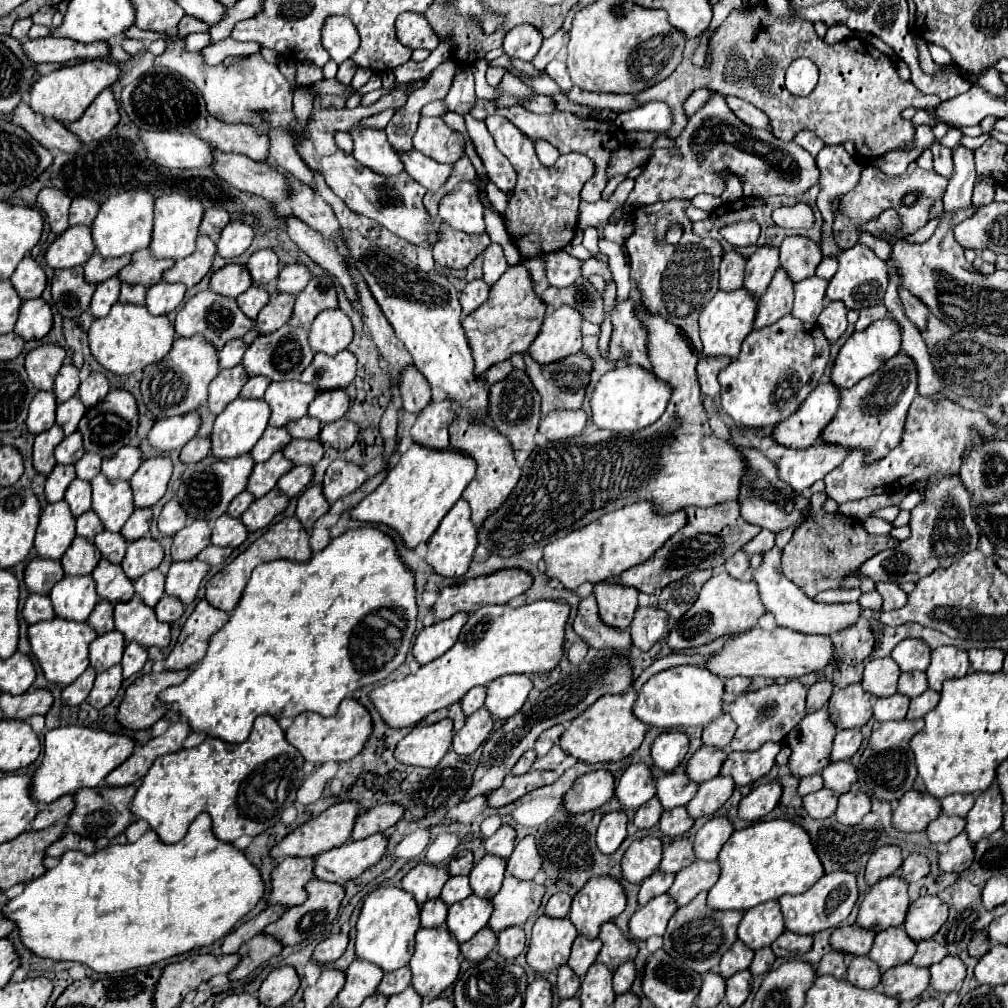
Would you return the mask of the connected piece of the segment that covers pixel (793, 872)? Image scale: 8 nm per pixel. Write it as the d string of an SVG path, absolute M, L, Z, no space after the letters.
M790 820L756 822L736 830L718 856L722 874L708 892L712 910L748 910L784 894L802 894L824 876L808 832Z

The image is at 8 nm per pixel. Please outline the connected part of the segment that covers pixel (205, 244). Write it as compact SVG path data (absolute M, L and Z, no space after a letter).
M198 236L196 252L186 256L184 260L178 260L170 270L164 272L166 282L182 282L186 288L196 286L212 268L216 256L216 244L208 236Z

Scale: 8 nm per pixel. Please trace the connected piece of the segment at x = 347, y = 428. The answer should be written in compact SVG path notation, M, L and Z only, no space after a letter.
M340 418L336 422L324 424L324 428L320 432L320 442L328 444L336 450L346 450L356 442L356 436L358 436L358 424L346 420L346 418Z

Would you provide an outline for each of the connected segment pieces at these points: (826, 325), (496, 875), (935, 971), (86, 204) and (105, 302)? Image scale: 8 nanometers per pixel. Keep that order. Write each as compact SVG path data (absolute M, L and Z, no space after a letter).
M828 302L826 308L822 310L822 314L818 316L818 326L822 328L824 336L830 342L836 342L844 334L846 326L848 326L846 312L848 310L842 306L842 302Z
M486 854L472 868L472 874L470 874L472 892L478 894L480 898L494 898L494 894L502 886L504 872L506 872L506 860L500 858L500 856Z
M948 956L944 958L944 962L932 964L930 974L932 974L930 984L934 986L934 990L952 992L962 988L962 982L966 978L966 966L958 956Z
M76 198L70 208L70 224L90 226L98 214L100 206L92 198Z
M110 278L106 282L100 282L96 286L96 292L92 296L90 302L90 312L94 318L102 318L110 312L110 308L114 306L114 302L118 302L118 294L120 294L120 278Z

